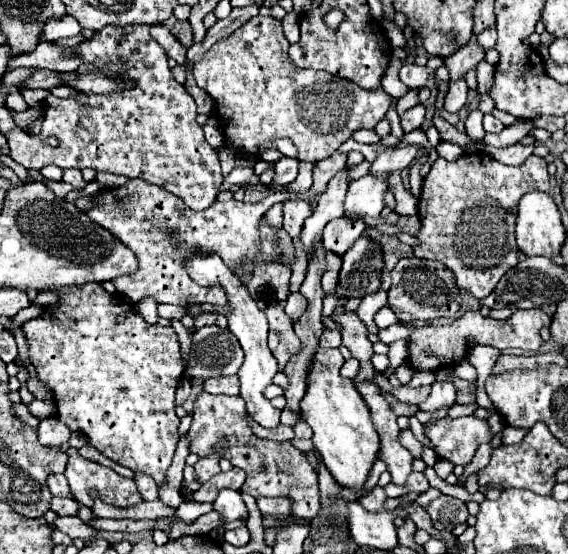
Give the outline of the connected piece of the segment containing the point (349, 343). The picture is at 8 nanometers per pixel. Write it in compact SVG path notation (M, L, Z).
M344 300L334 310L334 320L338 324L342 324L342 328L344 328L344 332L342 332L342 344L352 352L354 358L360 360L360 374L356 376L354 382L362 384L362 382L366 382L368 378L372 378L376 374L376 370L370 364L370 356L374 354L372 352L372 342L368 340L366 326L358 320L356 314L344 314L342 304L344 304Z

